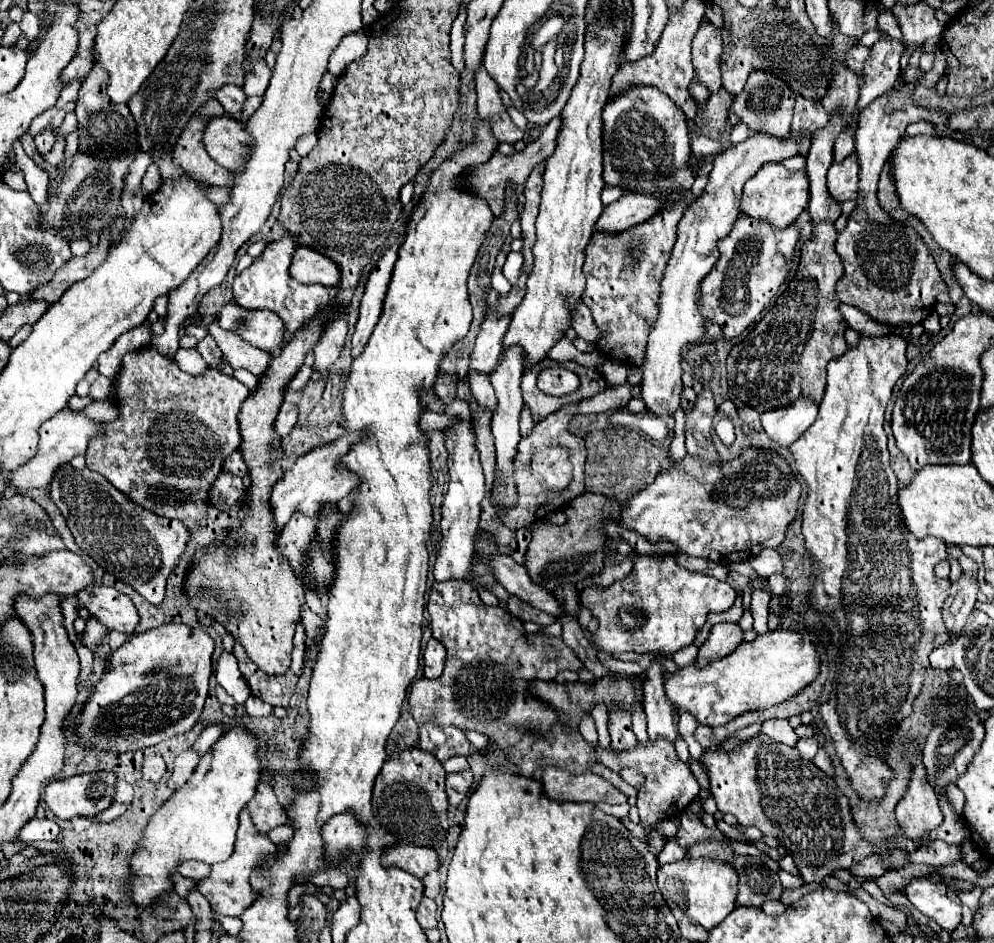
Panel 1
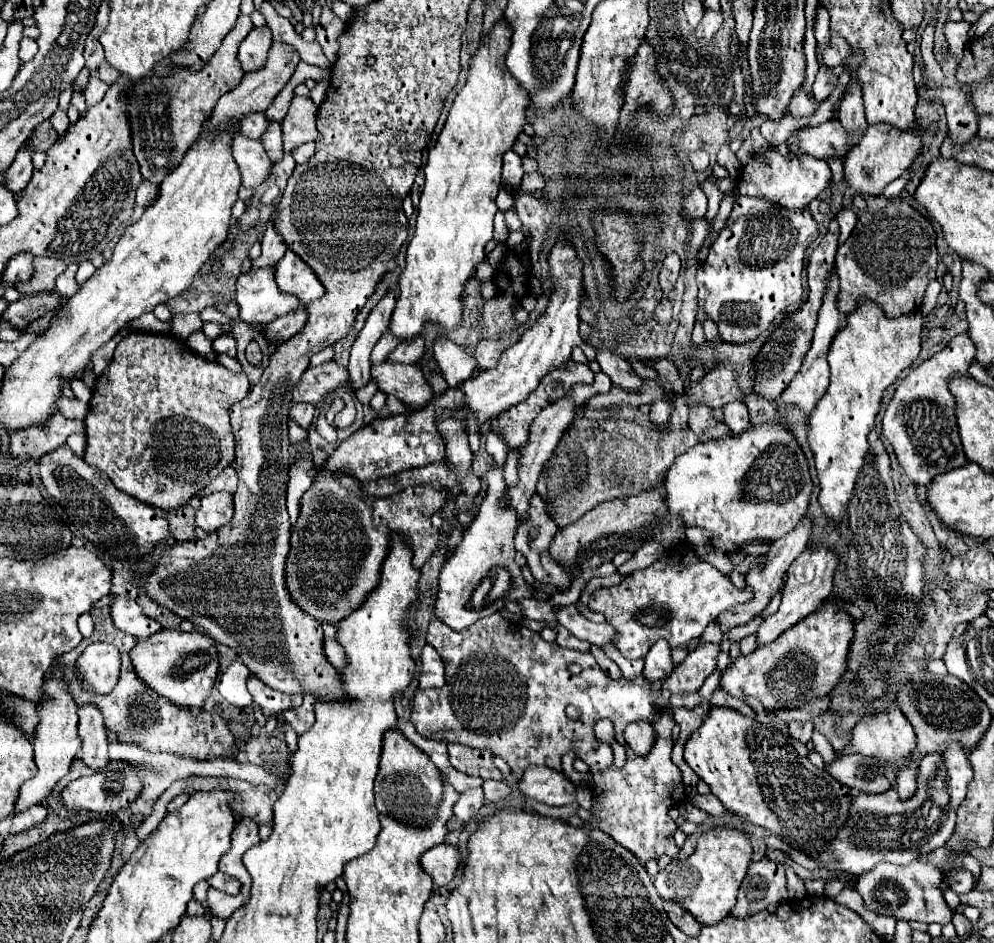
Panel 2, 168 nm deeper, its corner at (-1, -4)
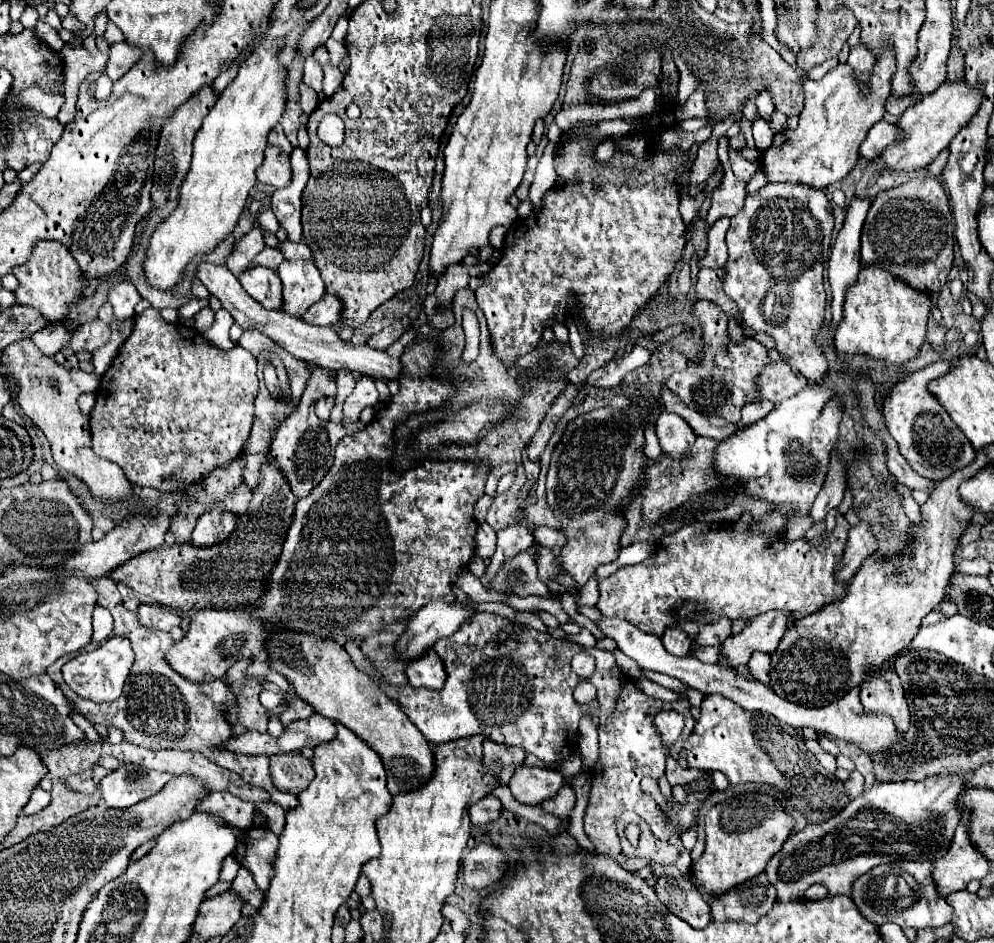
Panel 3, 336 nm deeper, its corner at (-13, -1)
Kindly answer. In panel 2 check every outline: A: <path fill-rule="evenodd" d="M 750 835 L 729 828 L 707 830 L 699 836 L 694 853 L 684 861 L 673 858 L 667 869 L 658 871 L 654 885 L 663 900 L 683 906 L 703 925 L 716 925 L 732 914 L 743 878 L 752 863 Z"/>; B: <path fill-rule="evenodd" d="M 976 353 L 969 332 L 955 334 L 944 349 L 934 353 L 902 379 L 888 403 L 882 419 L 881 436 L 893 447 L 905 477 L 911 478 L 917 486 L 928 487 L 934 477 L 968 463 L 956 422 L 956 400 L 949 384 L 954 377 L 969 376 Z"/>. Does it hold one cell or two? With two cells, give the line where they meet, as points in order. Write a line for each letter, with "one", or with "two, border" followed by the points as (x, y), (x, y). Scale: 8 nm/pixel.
A: one
B: one

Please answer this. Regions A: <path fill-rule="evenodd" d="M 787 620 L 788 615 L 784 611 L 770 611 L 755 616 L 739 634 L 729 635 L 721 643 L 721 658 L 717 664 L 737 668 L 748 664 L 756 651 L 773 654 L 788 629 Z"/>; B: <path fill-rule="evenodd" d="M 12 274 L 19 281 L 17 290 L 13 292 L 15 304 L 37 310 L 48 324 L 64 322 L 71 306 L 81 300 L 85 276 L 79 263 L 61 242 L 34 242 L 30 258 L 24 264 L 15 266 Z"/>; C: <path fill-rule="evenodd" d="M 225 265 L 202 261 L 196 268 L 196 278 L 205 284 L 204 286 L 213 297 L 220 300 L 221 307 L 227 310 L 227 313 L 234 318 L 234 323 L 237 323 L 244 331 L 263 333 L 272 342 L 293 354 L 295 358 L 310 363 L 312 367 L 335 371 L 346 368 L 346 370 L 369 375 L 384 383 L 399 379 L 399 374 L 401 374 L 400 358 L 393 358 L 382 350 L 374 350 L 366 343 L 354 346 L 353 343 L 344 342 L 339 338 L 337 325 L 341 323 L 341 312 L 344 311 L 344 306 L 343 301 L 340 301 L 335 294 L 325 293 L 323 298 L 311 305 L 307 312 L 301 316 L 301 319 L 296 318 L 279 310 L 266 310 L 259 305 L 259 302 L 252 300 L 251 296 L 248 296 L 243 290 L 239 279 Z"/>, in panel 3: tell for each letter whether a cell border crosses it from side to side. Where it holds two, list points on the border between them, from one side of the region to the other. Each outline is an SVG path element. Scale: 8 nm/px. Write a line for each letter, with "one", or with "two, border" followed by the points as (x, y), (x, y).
A: one
B: one
C: two, border (301, 319), (315, 325), (336, 327)

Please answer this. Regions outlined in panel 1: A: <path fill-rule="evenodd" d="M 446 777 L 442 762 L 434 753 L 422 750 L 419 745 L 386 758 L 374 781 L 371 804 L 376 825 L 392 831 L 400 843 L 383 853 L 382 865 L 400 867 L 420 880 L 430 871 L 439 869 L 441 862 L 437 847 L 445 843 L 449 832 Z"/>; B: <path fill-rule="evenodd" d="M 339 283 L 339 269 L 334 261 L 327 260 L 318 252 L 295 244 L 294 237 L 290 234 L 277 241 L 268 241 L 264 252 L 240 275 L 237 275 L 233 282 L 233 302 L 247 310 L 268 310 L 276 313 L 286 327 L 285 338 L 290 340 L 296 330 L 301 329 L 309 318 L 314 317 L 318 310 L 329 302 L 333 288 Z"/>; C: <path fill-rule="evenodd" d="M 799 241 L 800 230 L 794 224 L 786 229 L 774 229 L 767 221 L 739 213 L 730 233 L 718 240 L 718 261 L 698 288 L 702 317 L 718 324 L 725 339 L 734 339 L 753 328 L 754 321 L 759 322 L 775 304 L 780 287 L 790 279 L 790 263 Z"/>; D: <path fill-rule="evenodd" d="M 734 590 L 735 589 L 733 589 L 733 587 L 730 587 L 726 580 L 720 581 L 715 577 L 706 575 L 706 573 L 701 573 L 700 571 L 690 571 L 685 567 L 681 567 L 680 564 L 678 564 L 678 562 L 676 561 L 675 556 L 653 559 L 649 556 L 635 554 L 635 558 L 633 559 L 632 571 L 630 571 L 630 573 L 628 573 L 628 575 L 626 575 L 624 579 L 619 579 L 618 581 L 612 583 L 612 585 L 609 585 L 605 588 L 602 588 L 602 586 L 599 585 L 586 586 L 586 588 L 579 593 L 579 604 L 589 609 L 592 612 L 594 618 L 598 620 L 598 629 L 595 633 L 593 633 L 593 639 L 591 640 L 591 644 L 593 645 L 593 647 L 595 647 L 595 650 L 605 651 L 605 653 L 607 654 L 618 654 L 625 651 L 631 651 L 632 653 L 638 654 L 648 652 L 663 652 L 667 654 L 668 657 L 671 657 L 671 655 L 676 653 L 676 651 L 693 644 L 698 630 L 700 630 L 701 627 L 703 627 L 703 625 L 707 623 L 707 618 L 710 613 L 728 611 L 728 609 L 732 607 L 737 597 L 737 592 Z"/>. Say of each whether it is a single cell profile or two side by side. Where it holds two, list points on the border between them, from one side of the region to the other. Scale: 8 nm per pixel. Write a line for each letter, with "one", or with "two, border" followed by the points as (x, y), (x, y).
A: two, border (400, 843), (429, 845), (436, 848)
B: two, border (297, 245), (290, 257), (289, 274), (299, 282), (316, 283), (331, 291)
C: one
D: one

